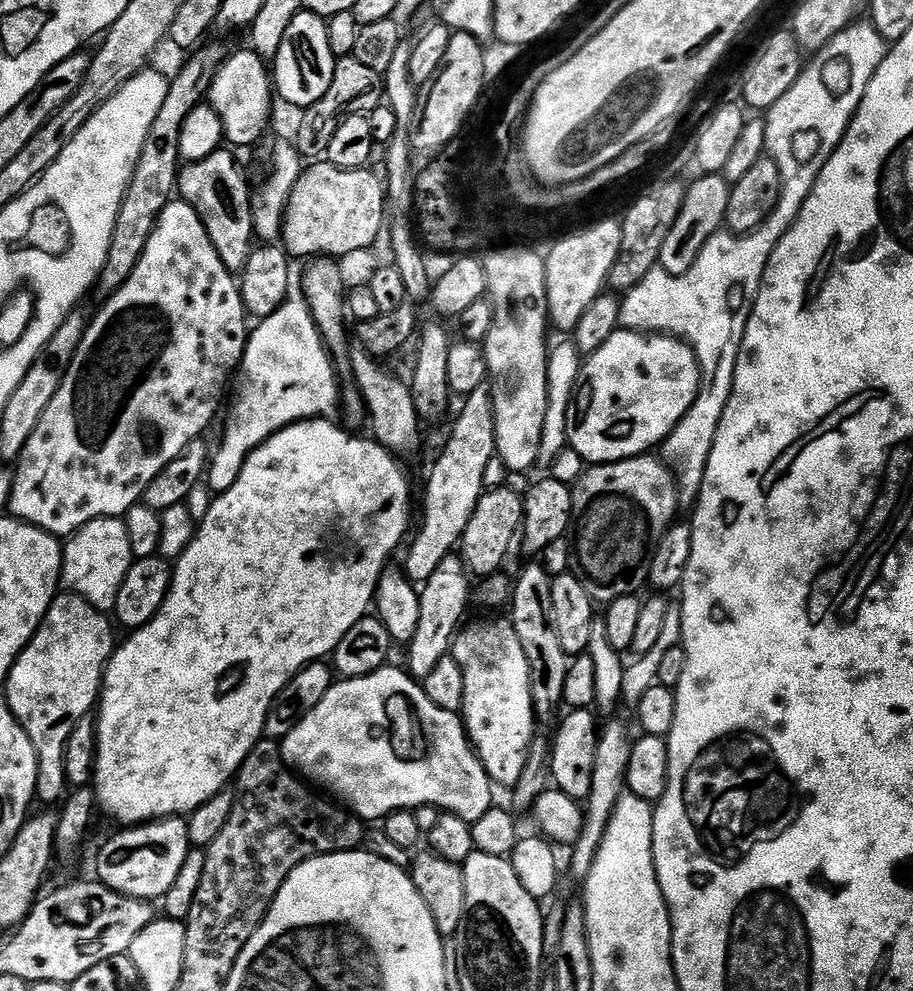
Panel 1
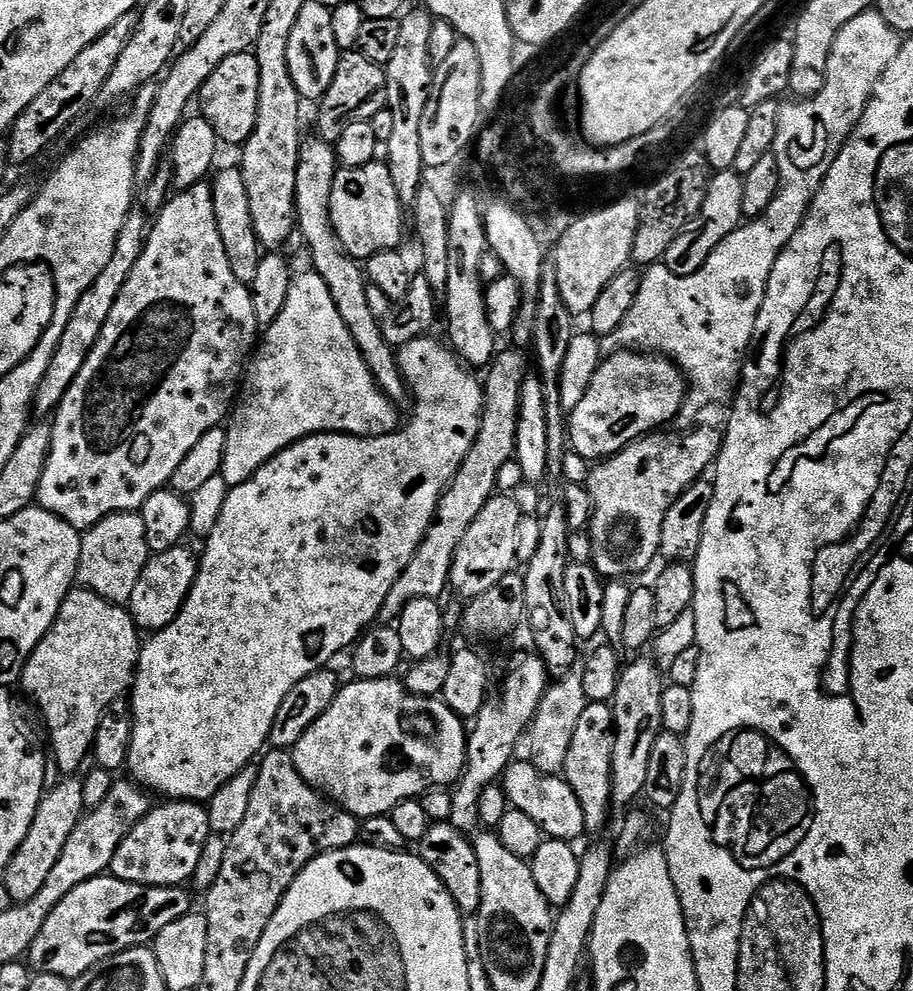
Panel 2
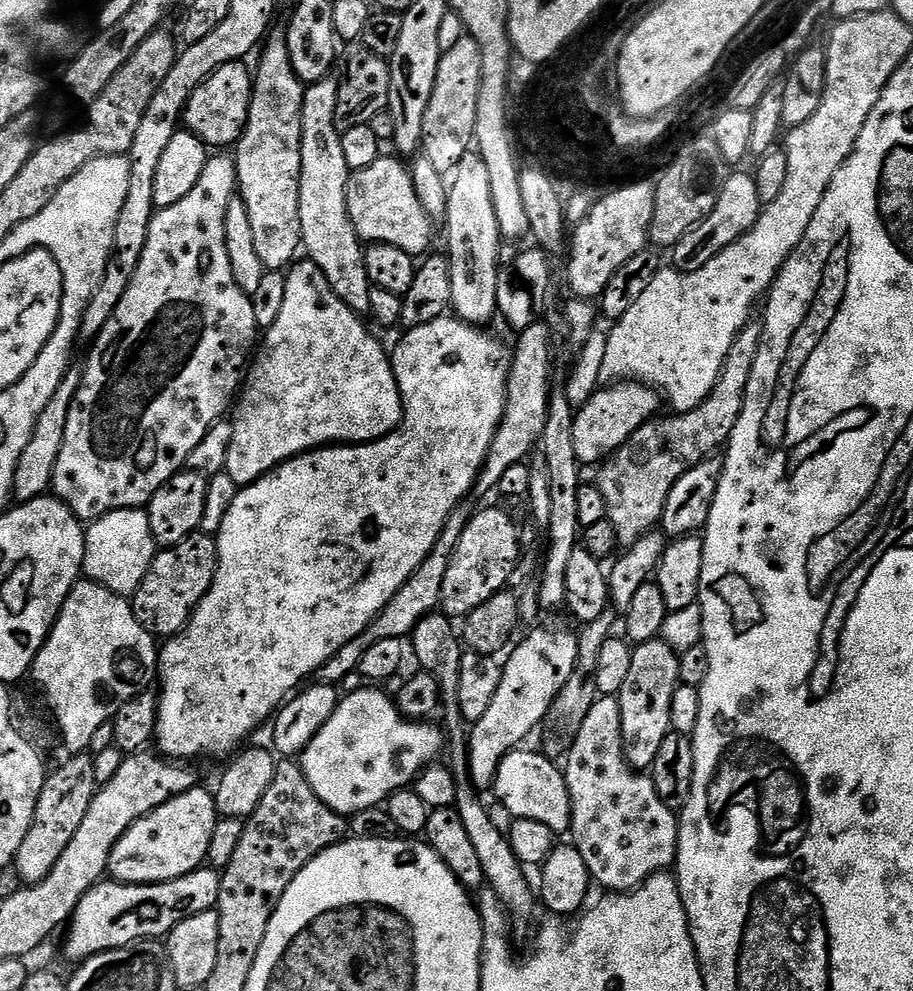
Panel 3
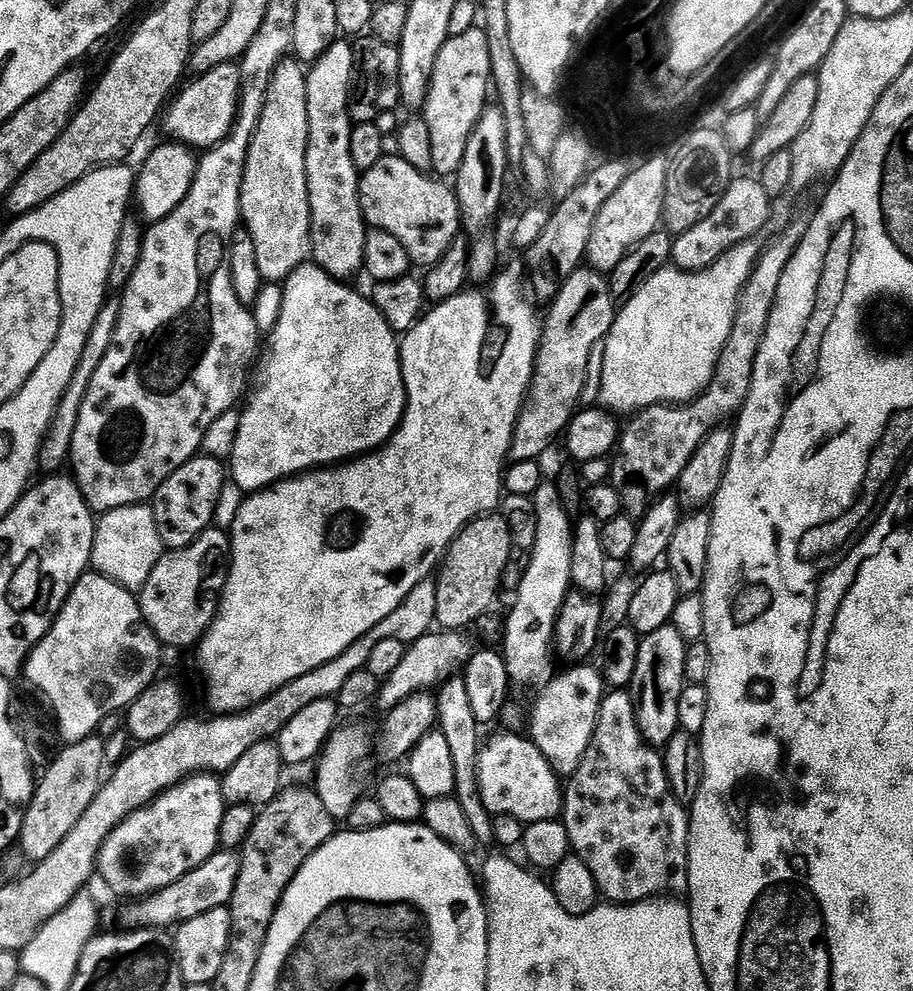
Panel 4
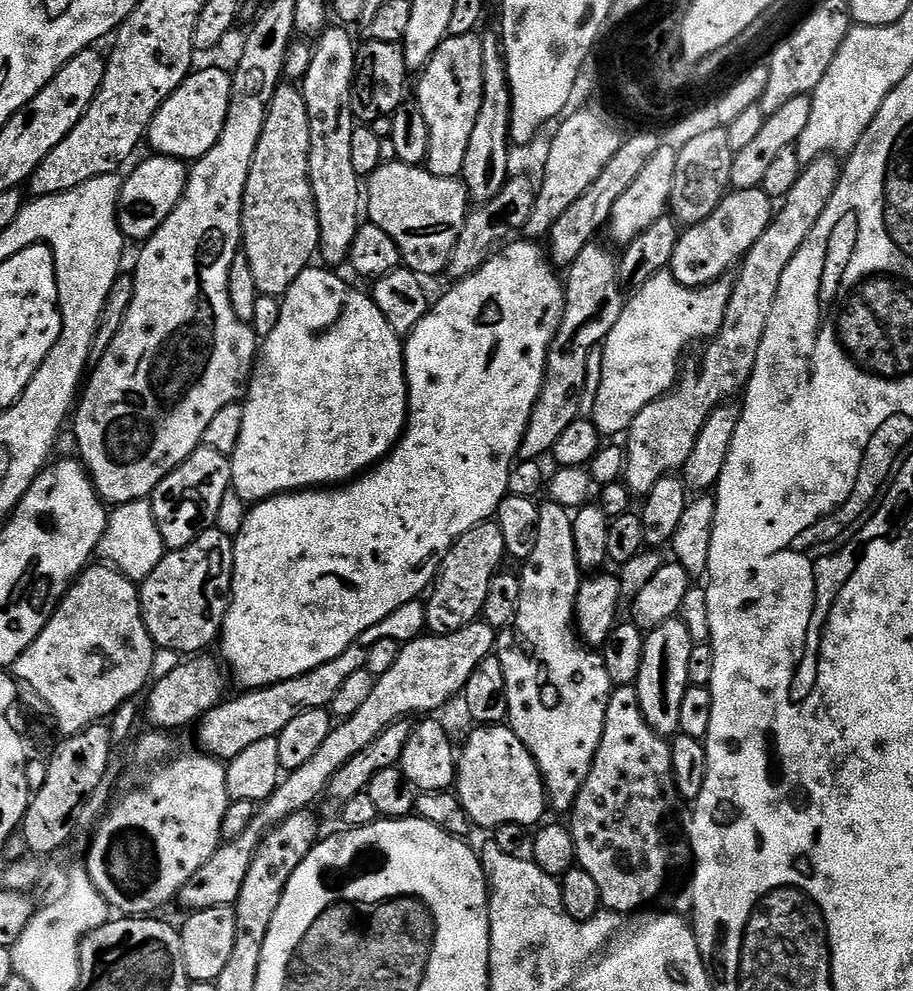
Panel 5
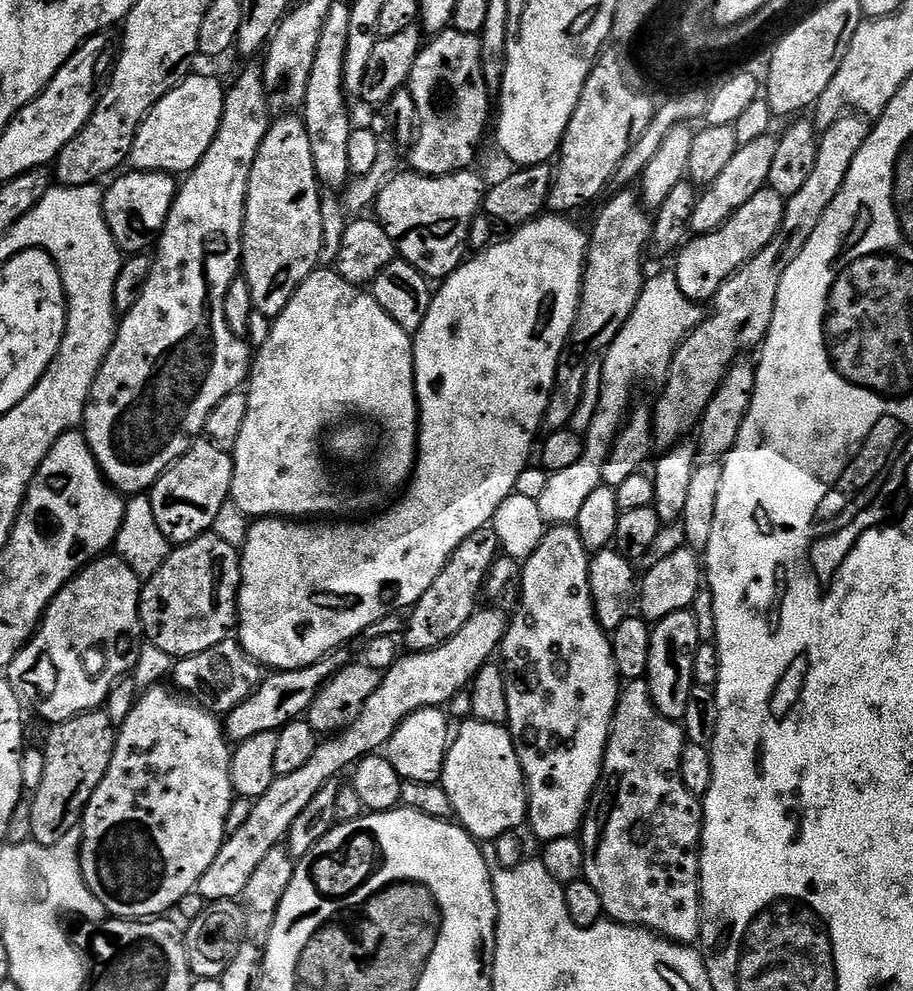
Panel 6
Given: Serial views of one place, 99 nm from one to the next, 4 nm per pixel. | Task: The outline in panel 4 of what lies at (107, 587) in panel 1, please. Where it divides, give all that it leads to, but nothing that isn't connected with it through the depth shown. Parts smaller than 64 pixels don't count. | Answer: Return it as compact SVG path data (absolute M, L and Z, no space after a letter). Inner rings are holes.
M131 504L103 513L97 521L91 548L91 567L124 589L139 593L161 559L164 547L157 530L155 514L148 504Z

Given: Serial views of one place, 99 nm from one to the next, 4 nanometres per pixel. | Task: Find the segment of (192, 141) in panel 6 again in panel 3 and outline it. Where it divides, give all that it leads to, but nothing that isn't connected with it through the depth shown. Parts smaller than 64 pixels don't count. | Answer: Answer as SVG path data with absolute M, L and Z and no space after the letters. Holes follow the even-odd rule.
M244 62L222 65L217 72L204 79L198 90L194 90L194 94L188 99L188 105L184 108L183 127L194 133L209 149L227 149L224 148L227 144L228 147L235 145L244 135L254 87L253 73L246 65Z

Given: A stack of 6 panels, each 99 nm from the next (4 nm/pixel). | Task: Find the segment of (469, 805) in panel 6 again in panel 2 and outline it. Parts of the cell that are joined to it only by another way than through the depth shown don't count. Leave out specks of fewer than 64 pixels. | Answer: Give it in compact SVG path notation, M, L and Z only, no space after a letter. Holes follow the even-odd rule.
M527 759L519 760L509 764L502 777L504 792L509 800L507 803L534 818L545 837L576 842L580 835L585 835L582 806L578 806L578 798L574 798L574 790L570 790L567 782L560 776L544 776Z

